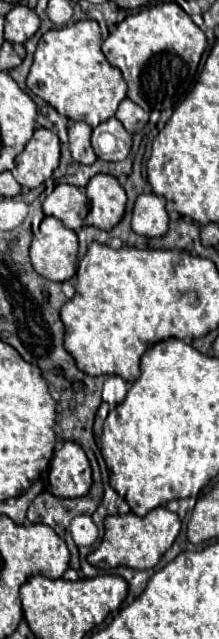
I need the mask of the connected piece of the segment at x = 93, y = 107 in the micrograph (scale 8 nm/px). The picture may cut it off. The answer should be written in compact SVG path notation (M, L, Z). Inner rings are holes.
M90 19L44 33L38 41L34 63L28 73L28 89L72 121L84 121L90 127L108 121L126 97L126 81L118 69L110 67L100 47L100 27Z

